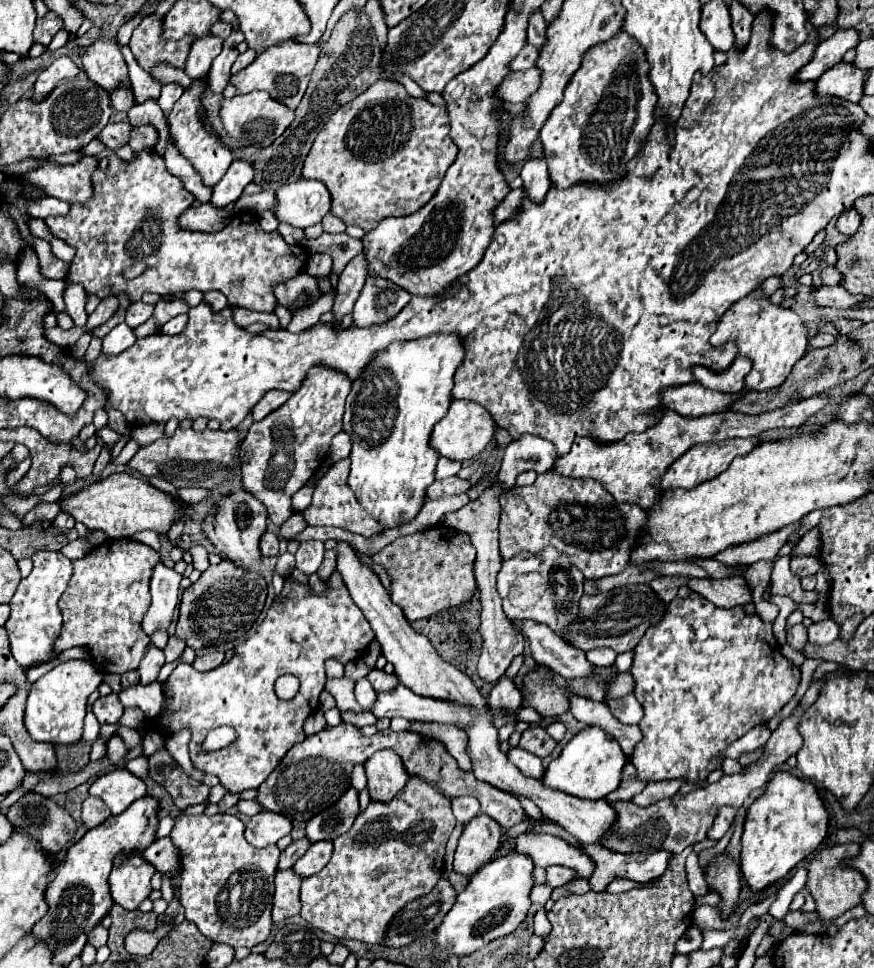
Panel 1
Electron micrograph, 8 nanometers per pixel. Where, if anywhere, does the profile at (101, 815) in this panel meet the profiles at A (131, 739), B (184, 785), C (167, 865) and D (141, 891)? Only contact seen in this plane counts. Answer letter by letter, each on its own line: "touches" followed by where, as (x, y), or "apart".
A: apart
B: apart
C: apart
D: apart

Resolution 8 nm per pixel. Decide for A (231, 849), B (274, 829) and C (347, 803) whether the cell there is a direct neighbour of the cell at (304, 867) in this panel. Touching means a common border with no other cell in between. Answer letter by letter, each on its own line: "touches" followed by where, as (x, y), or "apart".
A: apart
B: apart
C: touches (320, 840)

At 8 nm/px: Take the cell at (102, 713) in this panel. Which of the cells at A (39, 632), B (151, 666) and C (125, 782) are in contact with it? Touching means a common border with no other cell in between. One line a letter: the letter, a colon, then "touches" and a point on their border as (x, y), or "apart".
A: apart
B: apart
C: apart

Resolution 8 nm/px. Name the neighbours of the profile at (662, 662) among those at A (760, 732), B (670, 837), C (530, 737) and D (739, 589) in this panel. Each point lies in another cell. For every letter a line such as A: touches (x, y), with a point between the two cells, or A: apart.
A: touches (738, 738)
B: touches (689, 790)
C: apart
D: touches (715, 603)

